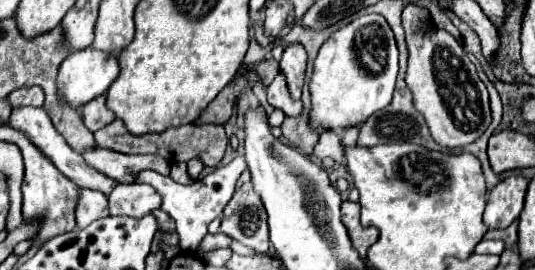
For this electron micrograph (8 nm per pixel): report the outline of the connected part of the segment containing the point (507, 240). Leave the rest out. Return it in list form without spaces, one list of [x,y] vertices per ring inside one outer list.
[[[514,222],[512,226],[504,228],[504,230],[490,230],[488,234],[484,234],[483,240],[502,240],[506,244],[506,248],[516,244],[516,232],[518,232],[518,224]]]

